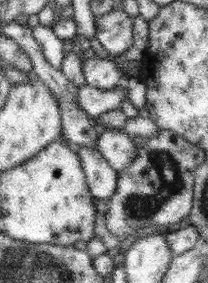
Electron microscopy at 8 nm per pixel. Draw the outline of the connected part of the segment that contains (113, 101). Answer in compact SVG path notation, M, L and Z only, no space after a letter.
M84 84L77 86L75 99L77 106L95 121L96 117L105 111L120 109L121 101L127 98L126 92L126 87L98 89Z

